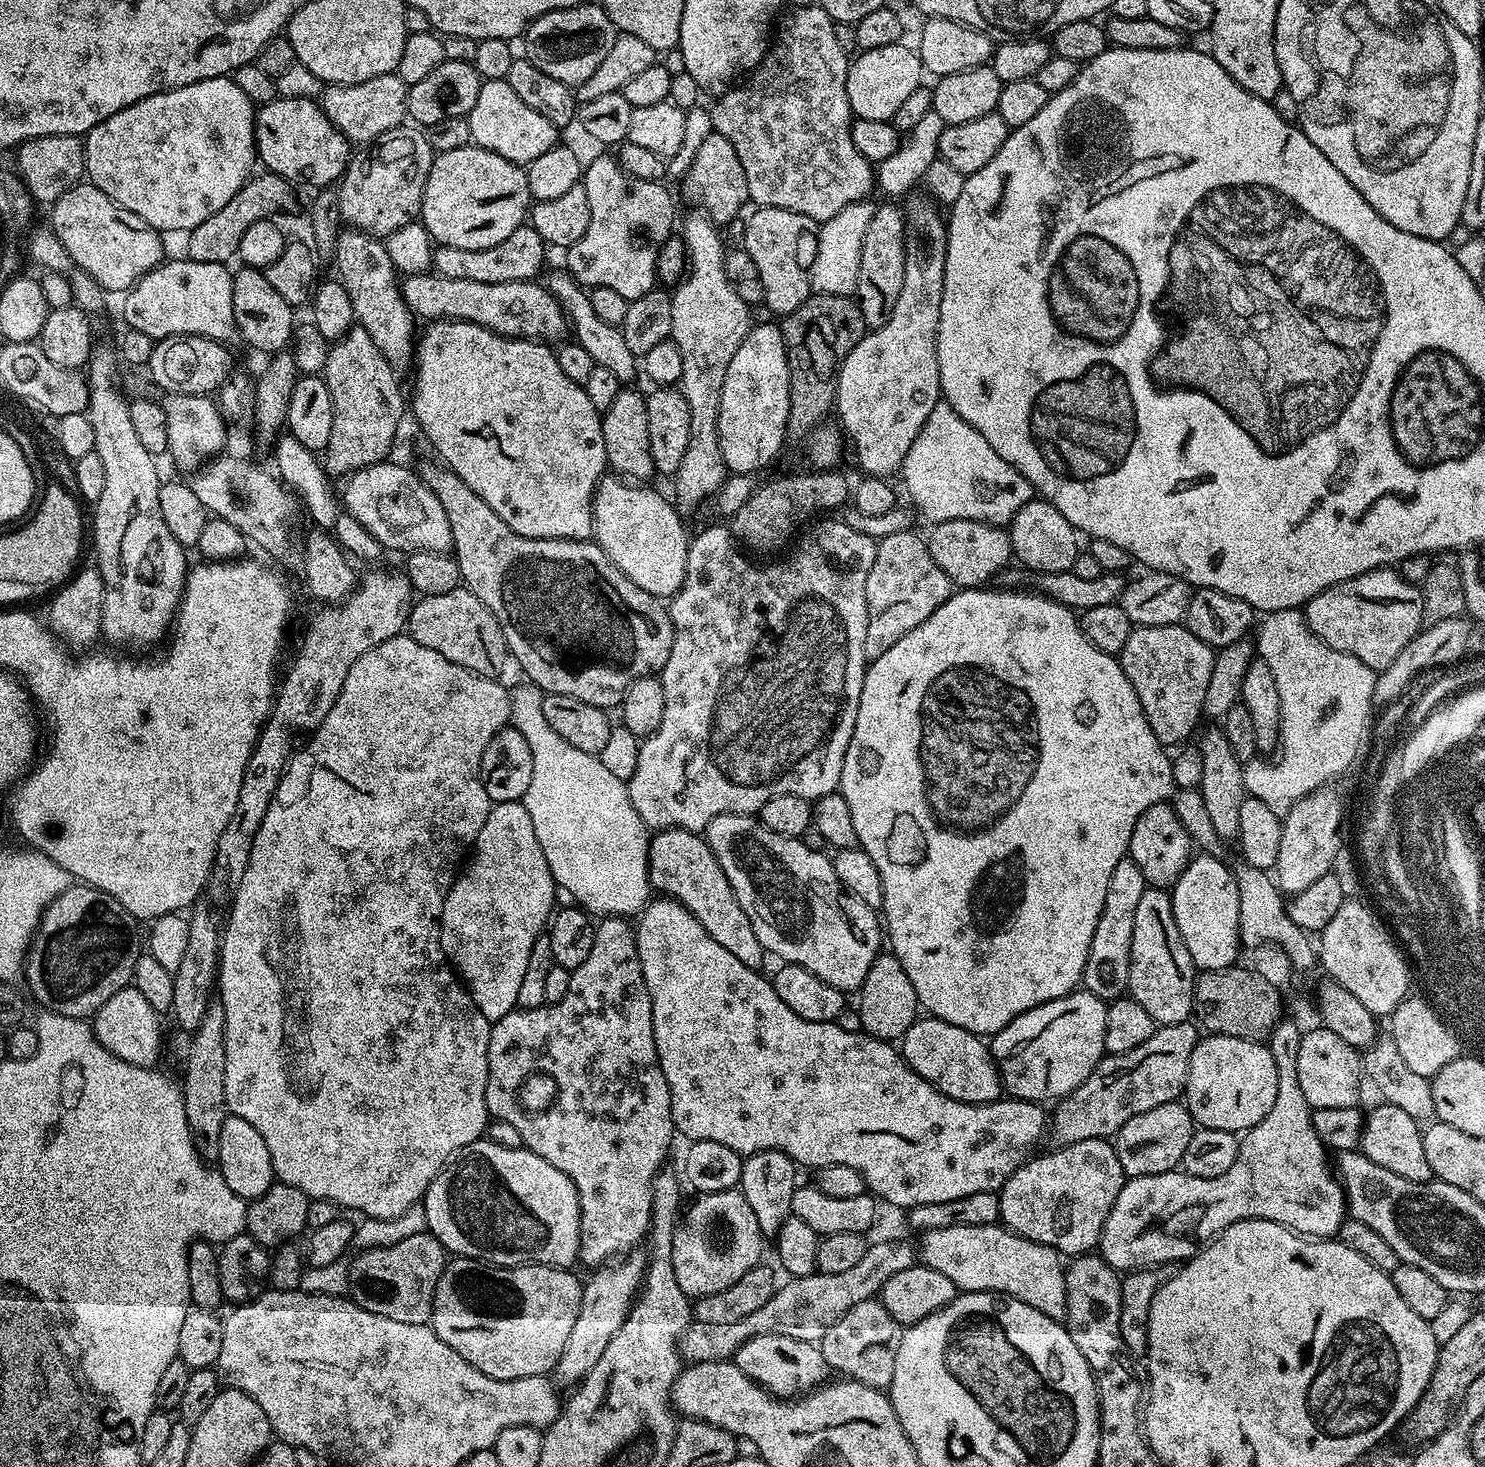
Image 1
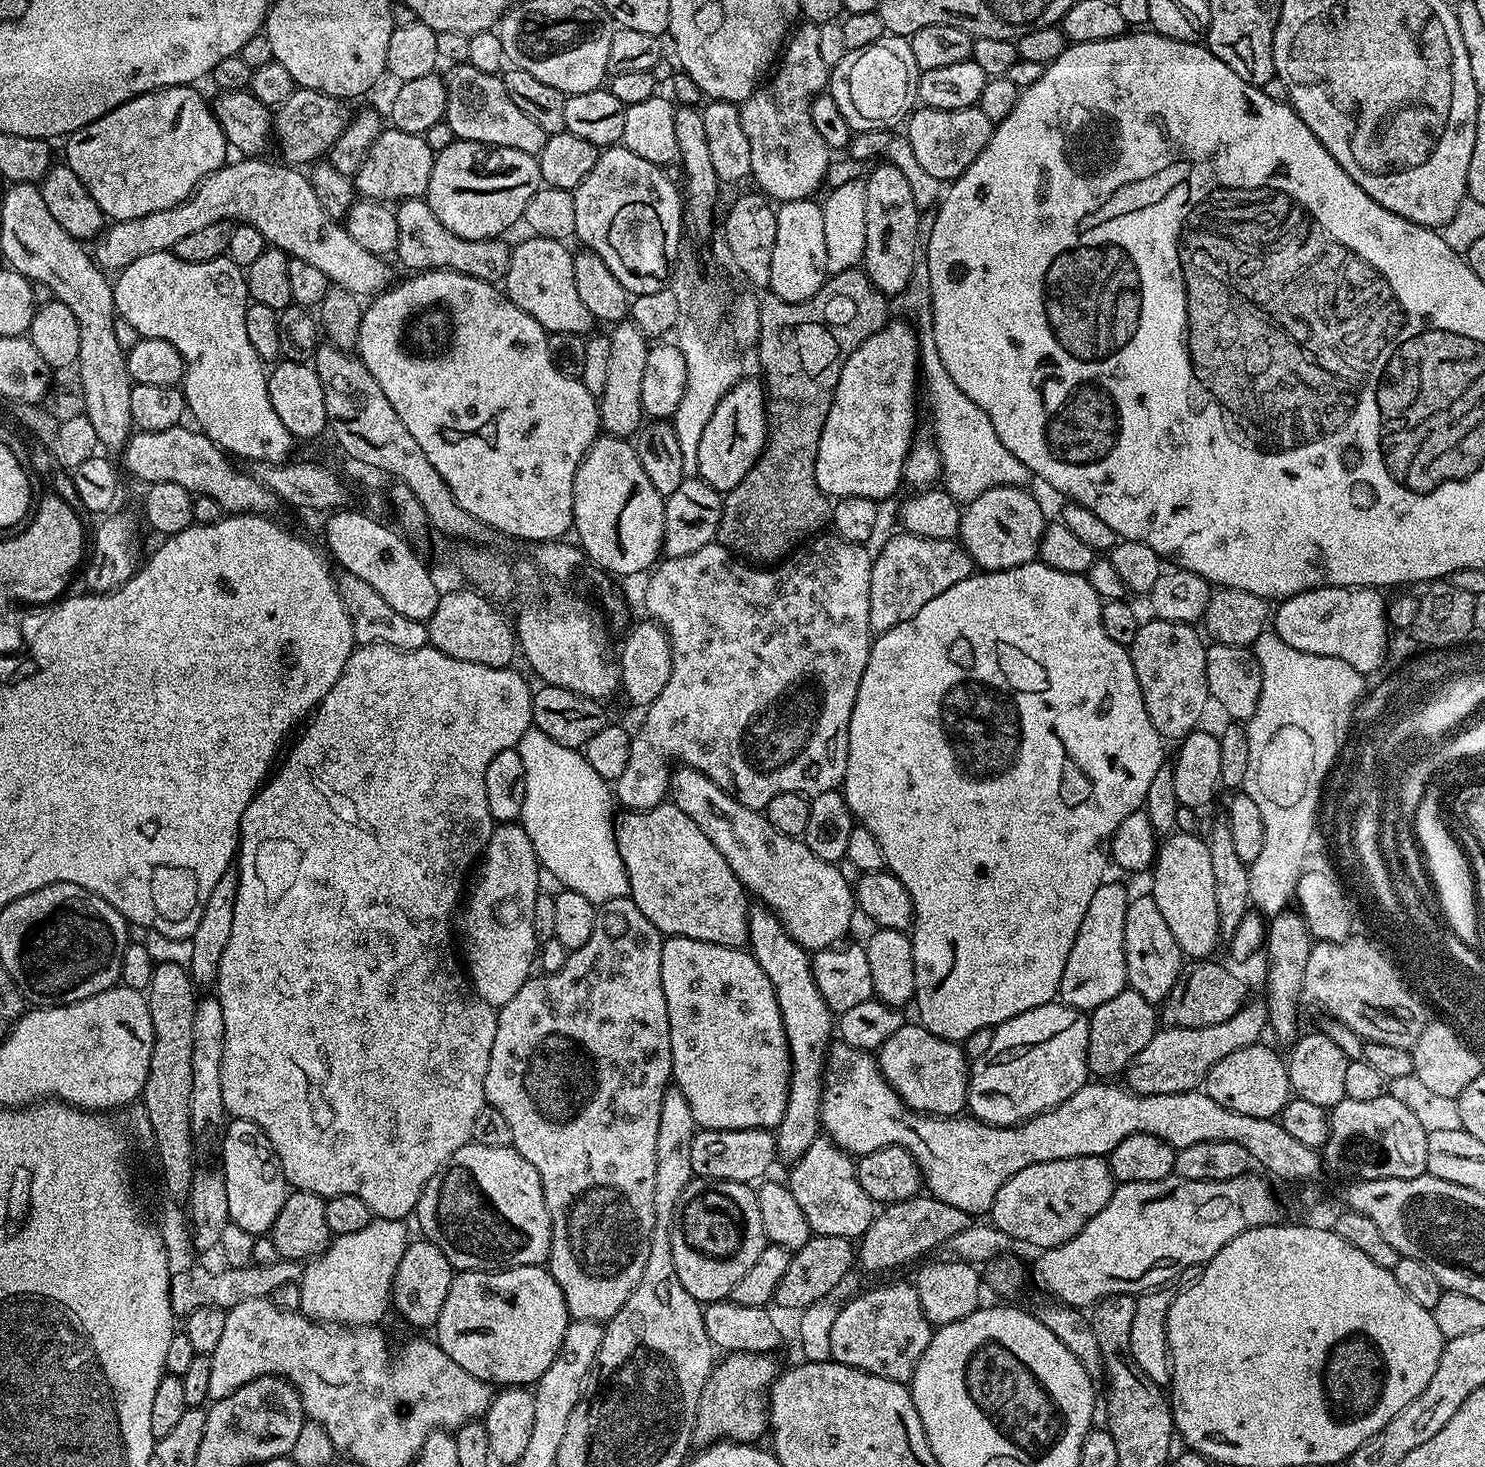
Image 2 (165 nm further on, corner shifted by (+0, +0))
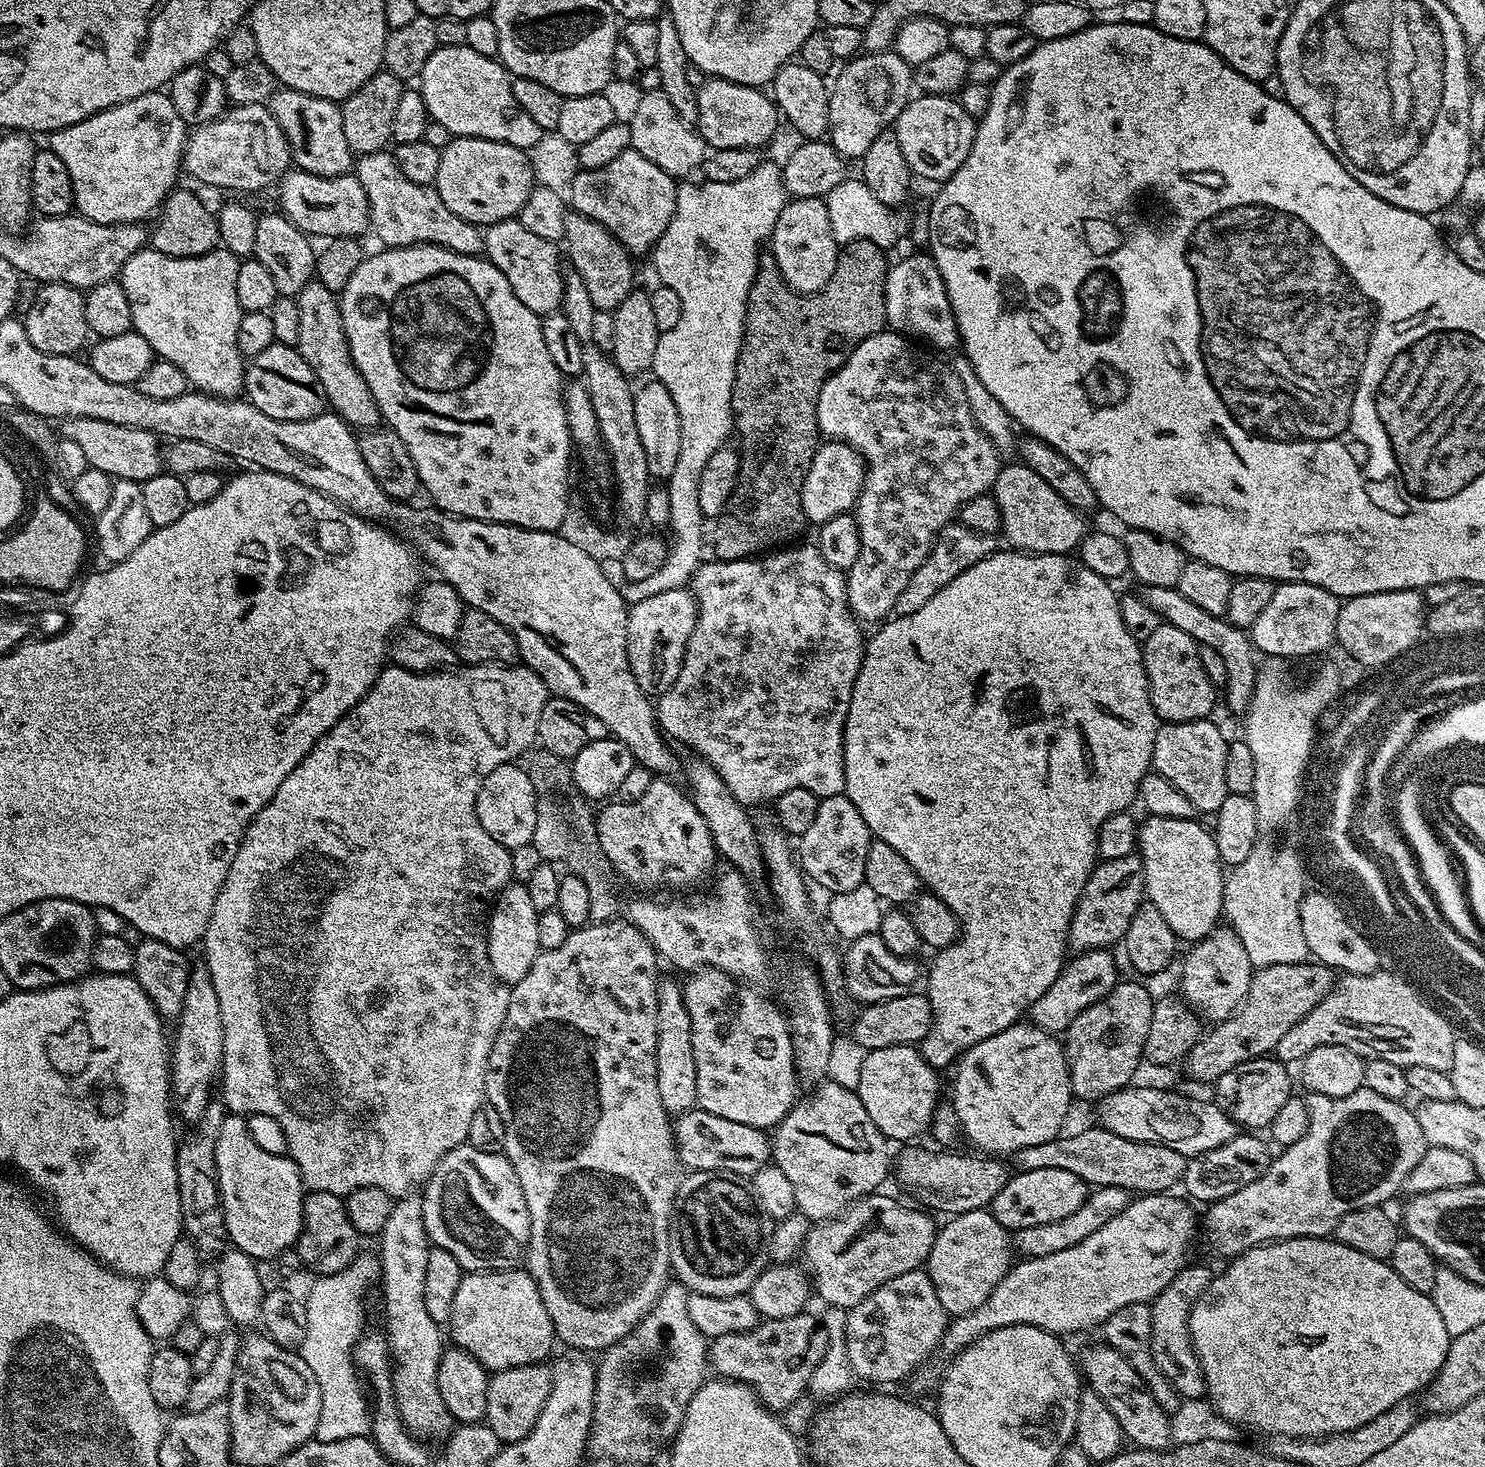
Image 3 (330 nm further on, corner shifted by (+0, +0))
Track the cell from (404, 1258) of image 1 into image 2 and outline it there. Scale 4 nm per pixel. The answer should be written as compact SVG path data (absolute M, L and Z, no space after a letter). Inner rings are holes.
M423 1238L413 1239L408 1249L402 1254L402 1262L398 1262L398 1270L392 1279L390 1304L408 1324L416 1328L435 1329L438 1314L442 1314L442 1302L446 1302L446 1294L450 1290L450 1282L454 1269L446 1254L433 1244L431 1240Z

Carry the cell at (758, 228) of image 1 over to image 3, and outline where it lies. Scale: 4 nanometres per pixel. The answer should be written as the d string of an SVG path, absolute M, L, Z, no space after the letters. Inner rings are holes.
M801 196L789 199L788 204L778 214L778 222L774 222L774 230L770 237L770 255L776 260L780 277L788 283L793 292L807 294L821 292L830 282L840 257L840 248L834 238L834 230L830 230L830 214L826 210L823 199L819 196Z

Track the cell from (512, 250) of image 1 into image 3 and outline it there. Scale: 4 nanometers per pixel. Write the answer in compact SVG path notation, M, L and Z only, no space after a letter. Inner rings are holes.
M381 150L360 156L354 164L354 175L368 195L368 222L371 231L390 248L409 248L415 244L437 244L463 256L480 256L484 251L484 234L479 224L458 218L442 202L438 190L430 184L410 182L398 166L391 151Z

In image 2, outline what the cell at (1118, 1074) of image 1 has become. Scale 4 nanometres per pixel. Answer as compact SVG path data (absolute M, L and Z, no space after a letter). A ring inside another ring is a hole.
M1249 999L1244 1007L1221 1024L1202 1026L1201 1028L1161 1027L1146 1042L1142 1054L1138 1054L1128 1063L1126 1069L1127 1087L1139 1096L1154 1094L1174 1094L1175 1092L1191 1092L1205 1083L1208 1071L1226 1054L1234 1054L1234 1050L1242 1050L1251 1044L1261 1043L1263 1032L1268 1028L1268 1006L1263 999Z

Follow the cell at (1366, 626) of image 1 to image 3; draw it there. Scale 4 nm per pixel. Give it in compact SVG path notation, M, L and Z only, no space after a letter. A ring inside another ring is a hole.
M1281 583L1274 590L1266 610L1250 629L1252 647L1268 656L1312 656L1333 647L1341 601L1333 592L1313 584Z

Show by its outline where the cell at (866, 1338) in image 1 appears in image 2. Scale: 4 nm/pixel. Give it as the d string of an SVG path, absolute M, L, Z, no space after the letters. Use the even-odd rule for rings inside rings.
M911 1283L884 1284L869 1292L861 1291L841 1307L830 1329L830 1356L839 1364L854 1366L882 1378L908 1382L933 1331Z

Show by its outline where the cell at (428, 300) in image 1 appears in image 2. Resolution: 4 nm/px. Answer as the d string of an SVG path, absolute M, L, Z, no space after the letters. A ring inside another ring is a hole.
M236 158L225 163L224 167L206 176L202 183L192 191L178 206L170 206L166 210L154 210L154 214L142 214L142 218L117 220L103 229L102 235L95 241L94 259L101 268L109 273L119 273L120 269L130 266L130 262L138 262L138 258L146 258L146 254L170 252L175 249L182 238L202 230L202 226L210 226L214 222L235 222L249 224L262 234L262 238L271 247L280 248L289 258L302 262L310 262L326 274L326 278L338 288L350 290L350 294L361 298L375 298L381 292L392 287L394 277L389 261L383 256L370 254L370 250L362 250L354 238L350 238L347 227L343 223L332 220L326 210L322 210L322 202L318 202L318 194L314 194L314 186L307 175L304 176L299 167L279 166L275 168L267 164L264 158Z

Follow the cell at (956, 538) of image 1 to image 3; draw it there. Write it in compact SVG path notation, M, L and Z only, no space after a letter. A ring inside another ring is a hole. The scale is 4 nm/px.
M1013 462L1005 463L1001 467L996 483L992 485L991 495L995 497L997 508L1000 511L1000 529L1005 538L1009 540L1013 549L1021 552L1041 552L1042 554L1072 554L1080 547L1081 540L1086 535L1084 528L1085 517L1079 512L1075 512L1064 498L1058 498L1058 493L1046 478L1034 474L1026 464Z

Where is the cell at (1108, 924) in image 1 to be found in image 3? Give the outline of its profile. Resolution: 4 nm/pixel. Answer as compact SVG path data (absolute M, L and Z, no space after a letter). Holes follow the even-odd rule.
M1095 948L1089 952L1073 955L1065 963L1054 986L1050 986L1050 990L1046 990L1046 994L1042 994L1042 998L1038 998L1038 1002L1032 1004L1031 1023L1053 1034L1067 1032L1070 1022L1074 1022L1074 1018L1082 1014L1086 1006L1094 1006L1094 1002L1106 998L1106 994L1110 994L1110 990L1116 987L1118 983L1116 960L1111 956L1112 954L1109 949Z

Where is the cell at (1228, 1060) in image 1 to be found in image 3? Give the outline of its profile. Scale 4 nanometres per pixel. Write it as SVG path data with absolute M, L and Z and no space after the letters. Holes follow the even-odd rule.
M1259 1056L1257 1060L1247 1060L1238 1066L1234 1066L1230 1070L1226 1070L1226 1074L1222 1074L1214 1081L1216 1088L1216 1096L1214 1095L1214 1103L1219 1106L1228 1117L1233 1120L1236 1125L1244 1130L1260 1130L1256 1128L1267 1129L1274 1122L1274 1117L1278 1115L1278 1110L1286 1103L1289 1098L1294 1095L1292 1088L1292 1080L1294 1084L1294 1076L1292 1076L1287 1067L1281 1064L1275 1058L1268 1056Z

